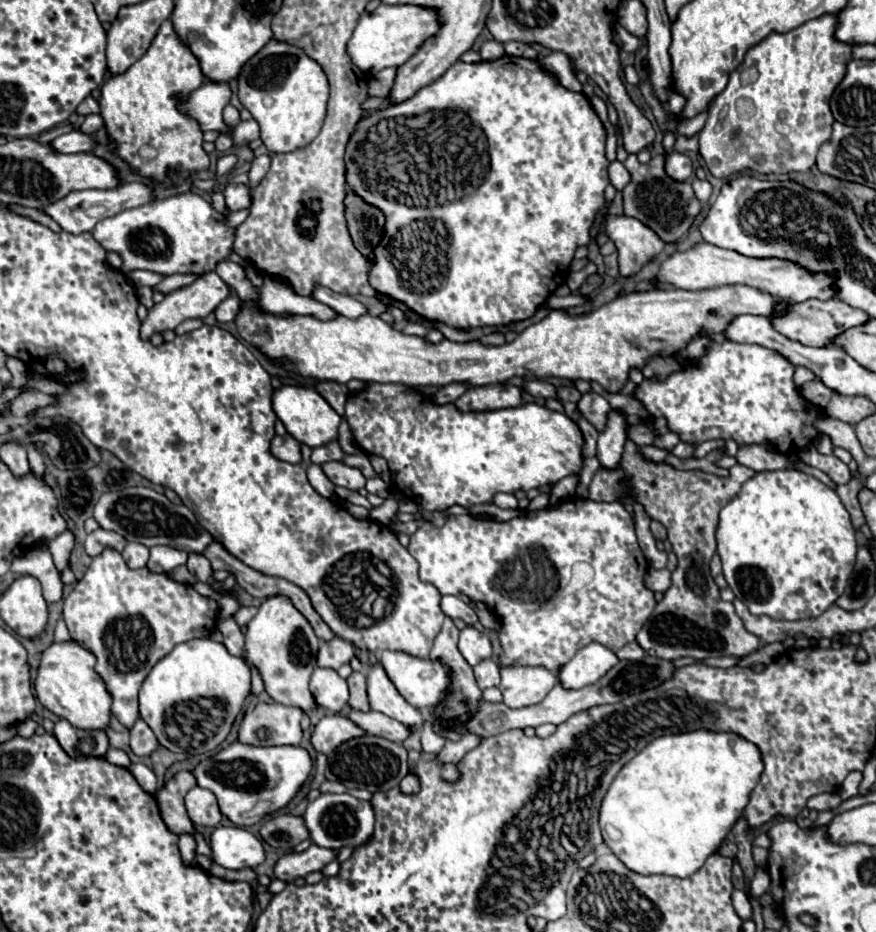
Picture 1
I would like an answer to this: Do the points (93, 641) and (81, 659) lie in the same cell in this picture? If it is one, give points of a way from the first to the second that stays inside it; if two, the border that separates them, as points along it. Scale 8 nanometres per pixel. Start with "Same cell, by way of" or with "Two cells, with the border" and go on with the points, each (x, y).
Two cells, with the border (72, 640), (96, 656), (96, 671), (104, 679), (108, 691), (112, 694), (111, 710), (113, 716)

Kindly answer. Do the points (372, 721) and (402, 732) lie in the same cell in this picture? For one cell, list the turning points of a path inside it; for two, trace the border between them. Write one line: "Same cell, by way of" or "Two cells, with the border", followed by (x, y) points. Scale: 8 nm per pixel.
Same cell, by way of (387, 728)

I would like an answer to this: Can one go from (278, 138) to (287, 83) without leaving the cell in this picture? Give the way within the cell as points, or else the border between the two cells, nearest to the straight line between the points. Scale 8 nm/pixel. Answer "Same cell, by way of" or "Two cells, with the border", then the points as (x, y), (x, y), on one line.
Same cell, by way of (283, 110)

